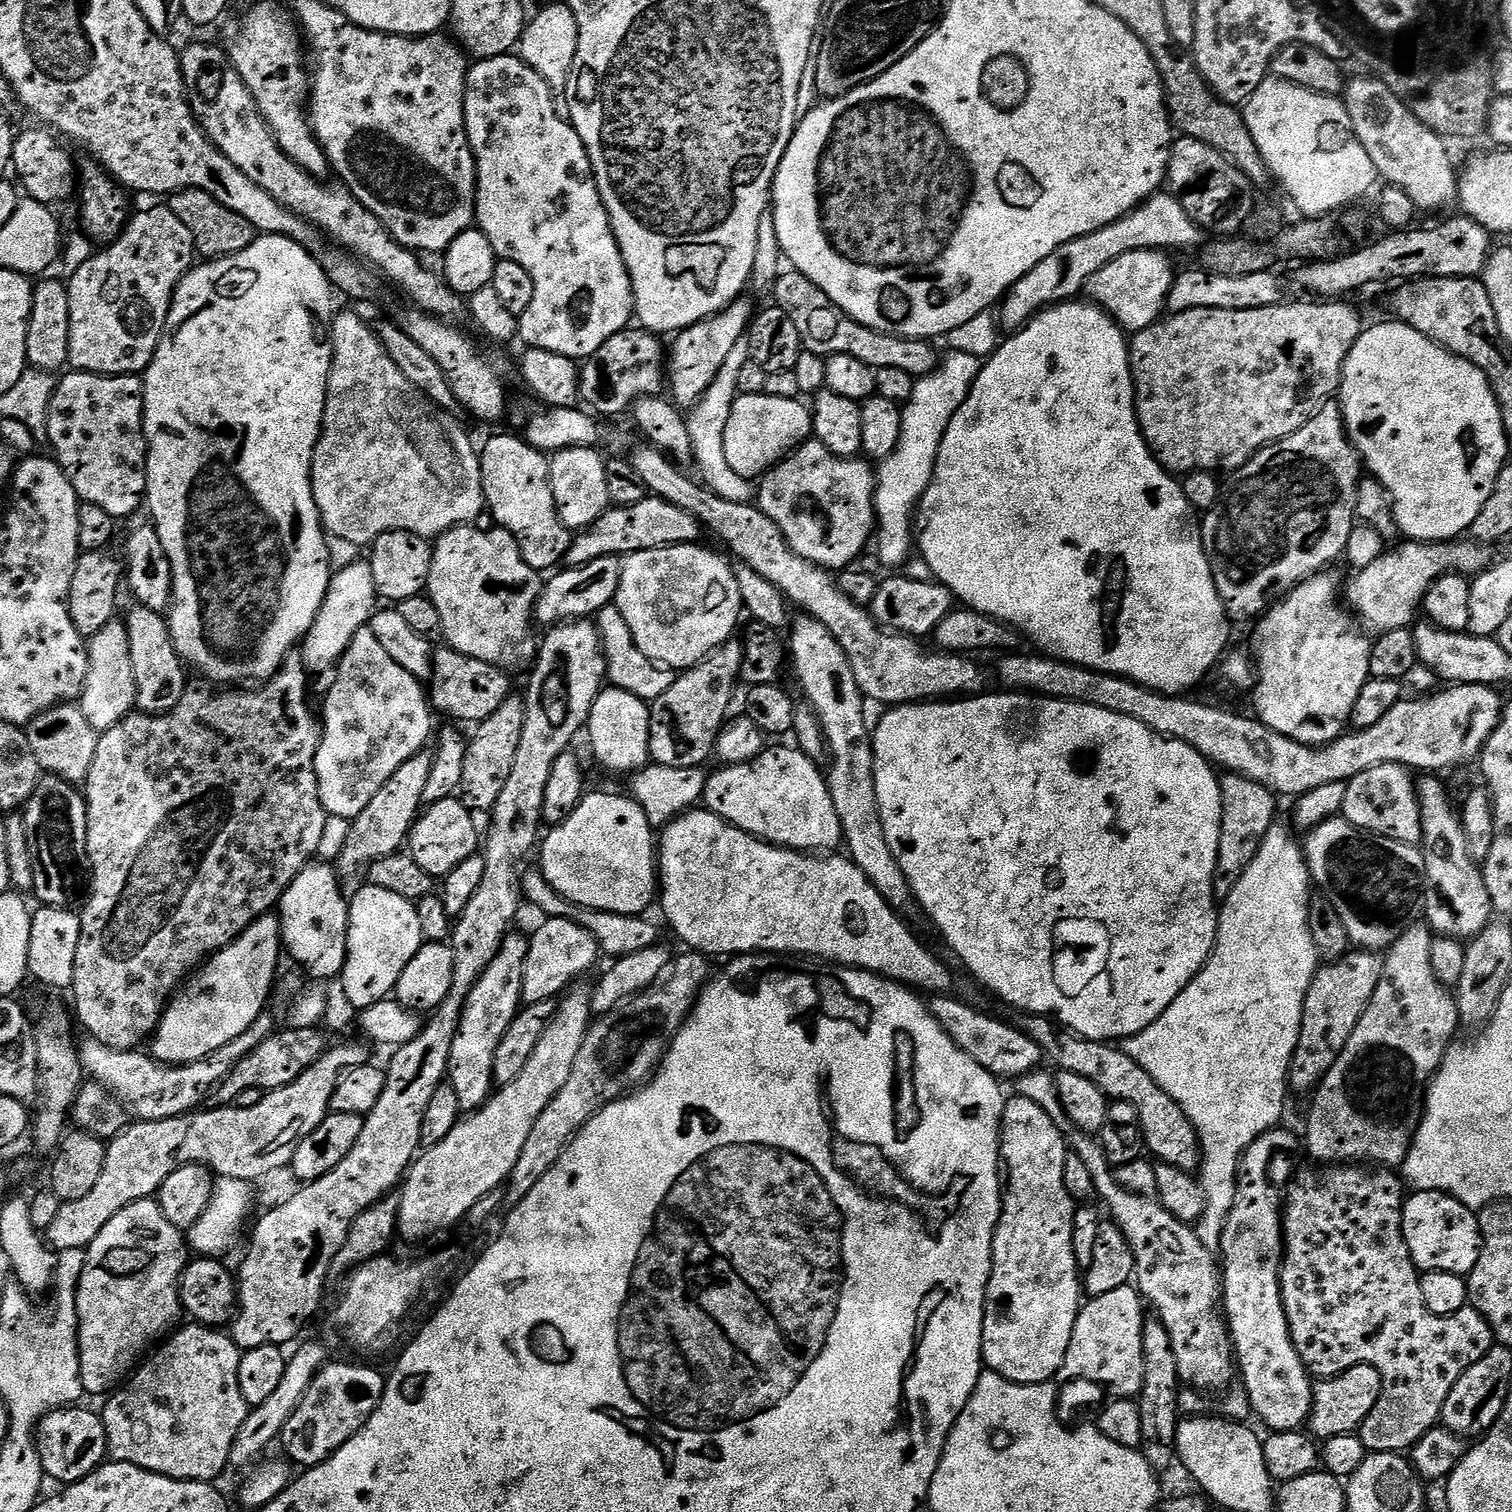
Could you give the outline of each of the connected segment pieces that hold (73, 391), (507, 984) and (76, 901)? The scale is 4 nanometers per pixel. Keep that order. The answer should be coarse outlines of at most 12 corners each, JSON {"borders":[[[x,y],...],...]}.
{"borders":[[[68,370],[48,411],[77,496],[117,518],[148,491],[144,381]],[[509,931],[470,990],[446,1080],[464,1110],[492,1095],[522,1007],[529,937]],[[45,775],[22,809],[32,892],[88,899],[88,803]]]}

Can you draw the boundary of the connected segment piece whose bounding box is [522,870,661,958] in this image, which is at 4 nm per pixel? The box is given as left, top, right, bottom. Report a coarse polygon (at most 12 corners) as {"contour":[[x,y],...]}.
{"contour":[[525,871],[522,896],[548,918],[569,920],[608,958],[661,943],[644,916],[596,912],[559,896],[543,872]]}

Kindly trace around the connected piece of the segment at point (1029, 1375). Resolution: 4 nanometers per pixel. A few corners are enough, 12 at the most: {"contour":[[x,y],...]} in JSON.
{"contour":[[1005,1099],[982,1364],[1059,1373],[1082,1307],[1066,1137]]}

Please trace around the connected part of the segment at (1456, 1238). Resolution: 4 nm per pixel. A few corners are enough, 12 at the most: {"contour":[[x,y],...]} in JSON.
{"contour":[[1413,1191],[1402,1219],[1421,1273],[1467,1277],[1477,1213],[1444,1192]]}

